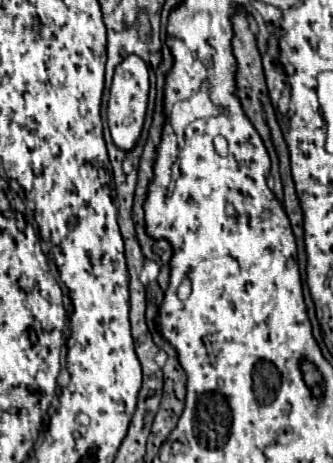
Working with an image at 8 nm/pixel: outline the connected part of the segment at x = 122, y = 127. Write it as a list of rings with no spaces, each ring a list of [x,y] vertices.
[[[128,55],[114,71],[114,81],[110,89],[110,99],[108,99],[108,123],[110,123],[110,133],[112,141],[120,149],[132,149],[142,133],[144,125],[147,103],[148,103],[148,69],[146,63],[138,55]]]

